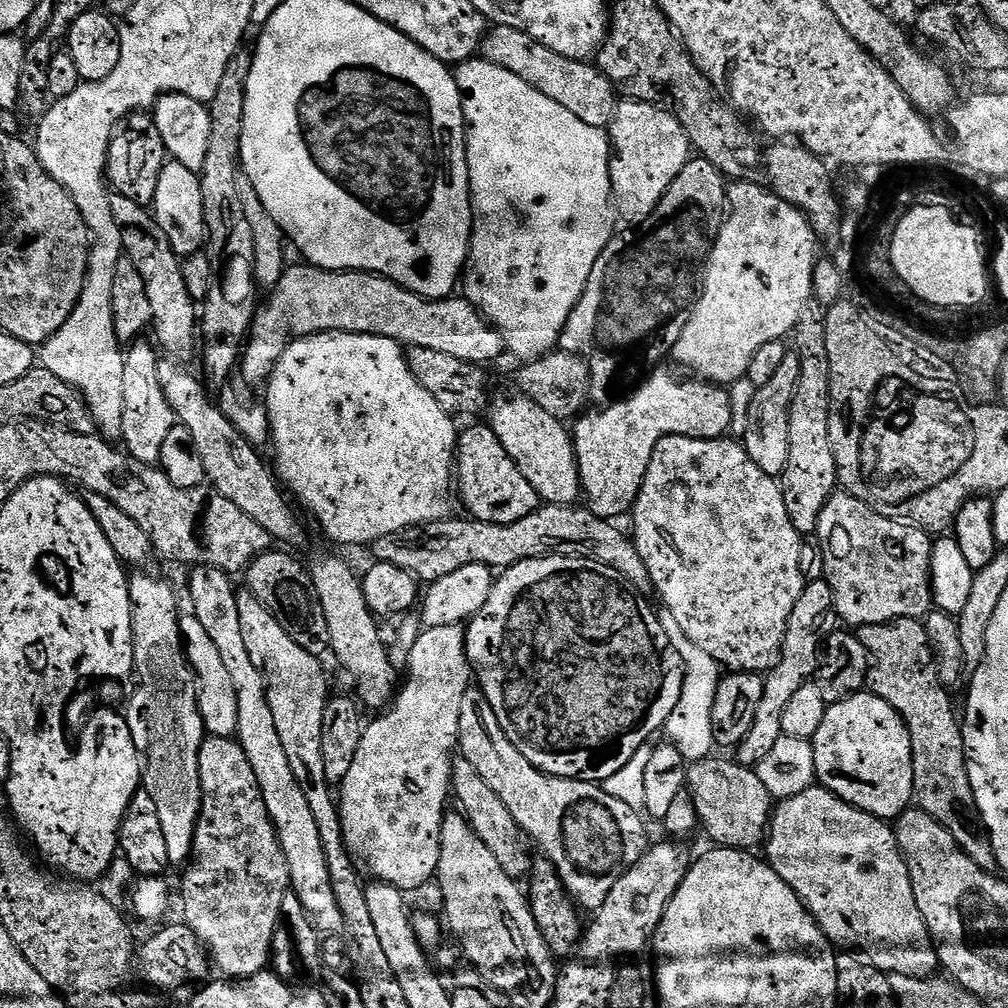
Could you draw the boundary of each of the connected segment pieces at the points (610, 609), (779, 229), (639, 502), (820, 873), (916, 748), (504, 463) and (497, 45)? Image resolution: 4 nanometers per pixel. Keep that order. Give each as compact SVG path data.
M543 556L542 558L530 558L529 560L523 560L518 562L514 566L503 569L495 577L492 589L490 590L490 598L486 602L486 606L482 606L482 610L479 614L472 617L467 621L466 631L464 634L464 649L468 652L468 663L471 671L478 679L478 687L486 694L486 698L490 702L490 706L494 710L494 714L498 718L498 726L506 734L506 738L510 738L510 742L514 742L514 746L518 746L518 750L522 750L522 754L525 758L532 763L537 770L546 773L548 776L561 776L567 780L585 780L591 784L600 784L604 780L610 778L612 774L617 774L618 770L621 770L634 754L638 753L640 747L647 745L652 739L651 736L658 733L665 727L667 719L670 718L670 714L674 711L674 706L678 704L678 700L682 695L683 688L683 666L681 660L674 652L673 646L670 644L670 640L666 638L665 631L662 630L661 623L657 616L657 609L651 608L647 604L647 599L642 598L641 593L637 592L635 588L632 588L626 583L625 580L618 574L618 570L610 570L610 566L602 566L598 562L590 562L586 558L570 558L569 556Z
M733 183L726 192L726 212L716 244L708 256L700 299L696 301L690 322L686 322L686 330L682 330L682 338L678 338L670 353L671 359L692 371L689 373L721 386L731 386L734 381L745 379L750 358L754 358L766 342L784 340L787 332L789 335L795 329L798 314L802 314L806 302L813 299L812 275L818 259L818 237L807 216L757 184Z
M660 436L657 441L652 457L649 460L647 457L640 481L640 493L630 513L630 521L632 520L630 532L642 562L646 562L646 570L650 570L655 595L660 595L659 603L674 614L675 621L682 626L686 638L699 649L704 650L710 658L716 660L721 669L733 672L767 673L777 659L788 619L790 614L794 614L794 606L798 606L798 598L806 583L802 578L802 572L798 570L798 550L802 537L798 530L794 530L794 524L790 522L790 514L786 514L784 489L778 483L777 477L758 470L754 458L746 454L743 443L735 439L699 440L685 436Z
M813 786L802 790L802 794L798 794L789 800L781 800L775 805L771 815L771 823L767 825L766 829L767 846L766 859L768 865L776 871L778 878L782 878L782 882L786 882L786 886L790 886L790 890L794 890L794 894L798 894L800 901L806 905L809 914L816 920L816 925L823 930L824 937L837 949L851 950L867 960L869 964L873 964L878 971L892 976L928 978L935 973L932 971L937 971L940 968L940 959L936 953L936 943L932 941L930 930L922 918L922 910L918 910L918 902L914 902L914 886L910 886L910 870L906 866L904 855L900 853L900 847L896 841L896 833L889 821L879 820L876 816L871 816L854 806L850 806L830 790Z
M902 618L891 620L885 624L875 624L859 629L860 644L868 658L867 687L878 698L890 702L894 710L902 718L906 730L910 734L910 750L912 751L912 765L914 766L914 786L912 795L920 811L930 814L958 842L958 846L980 868L989 870L997 867L994 846L990 842L990 834L982 822L982 814L978 810L978 802L974 798L974 790L970 786L968 773L968 759L964 753L964 729L958 708L952 705L948 697L949 689L940 680L936 670L936 658L928 635L920 620Z
M487 423L476 424L459 433L456 437L454 453L454 488L460 491L460 500L469 517L491 524L509 524L526 518L535 508L541 507L540 495L524 483L524 479L514 474L512 459L492 435Z
M501 24L489 27L485 31L478 52L494 66L510 70L510 74L518 74L522 82L534 86L534 90L558 102L558 106L570 110L570 114L586 122L586 126L607 129L609 122L612 121L618 103L618 93L616 87L606 79L595 63L562 58L562 54L554 54L554 50L530 38L530 34L522 34L522 30L514 30Z

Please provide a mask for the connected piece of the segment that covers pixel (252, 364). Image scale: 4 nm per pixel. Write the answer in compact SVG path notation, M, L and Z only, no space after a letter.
M304 262L299 263L293 268L292 265L285 267L282 278L267 293L268 301L259 305L252 320L252 330L248 334L238 365L238 376L248 384L263 385L271 376L278 358L282 358L292 341L312 336L315 332L374 334L399 340L401 345L408 348L438 350L438 354L450 354L450 358L458 358L462 362L477 366L488 366L491 360L498 359L500 352L502 353L500 331L489 324L466 299L427 300L425 296L408 292L401 284L386 280L382 276L373 276L370 272L331 272Z

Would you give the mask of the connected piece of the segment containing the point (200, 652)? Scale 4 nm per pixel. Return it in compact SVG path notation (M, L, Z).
M191 614L180 617L180 637L184 640L184 656L188 660L188 667L192 669L196 701L202 714L204 731L208 736L235 737L238 726L238 698L234 694L234 686L230 682L230 674L226 674L226 666L222 666L222 657L214 642L210 642L210 634L198 622L198 618Z

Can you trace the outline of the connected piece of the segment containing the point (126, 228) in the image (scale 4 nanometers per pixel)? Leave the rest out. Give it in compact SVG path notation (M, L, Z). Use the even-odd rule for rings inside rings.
M109 195L110 218L114 218L114 226L118 226L120 247L127 259L138 266L138 274L142 274L142 282L146 282L146 298L150 300L152 315L151 331L156 331L155 343L165 348L172 358L182 358L192 347L198 344L198 304L190 298L190 290L186 290L186 278L182 278L182 260L171 248L170 239L158 226L158 222L150 215L143 204L130 202L130 198Z

